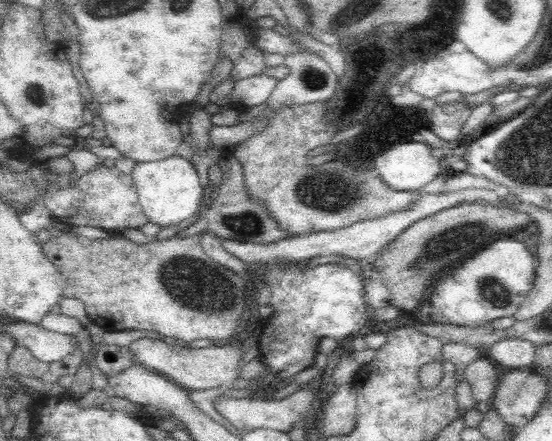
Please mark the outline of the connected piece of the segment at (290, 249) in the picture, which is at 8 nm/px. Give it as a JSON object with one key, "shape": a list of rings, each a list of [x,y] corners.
{"shape":[[[466,191],[466,193],[442,193],[442,195],[432,195],[432,193],[424,193],[420,197],[416,197],[416,205],[406,211],[406,213],[394,213],[388,217],[380,217],[380,219],[370,219],[370,221],[360,221],[358,225],[350,225],[346,229],[336,229],[336,231],[318,231],[318,233],[310,233],[310,235],[300,235],[300,237],[288,237],[288,239],[280,239],[274,243],[252,243],[252,241],[234,241],[234,239],[222,239],[222,245],[228,253],[236,255],[238,259],[246,261],[246,263],[266,263],[266,265],[288,265],[288,263],[302,263],[302,261],[312,261],[314,257],[320,255],[344,255],[348,259],[366,259],[366,261],[374,261],[376,255],[394,241],[394,237],[404,231],[406,227],[410,227],[414,221],[422,221],[422,217],[428,217],[436,211],[460,205],[460,203],[470,203],[470,201],[496,201],[496,193],[494,191]]]}

